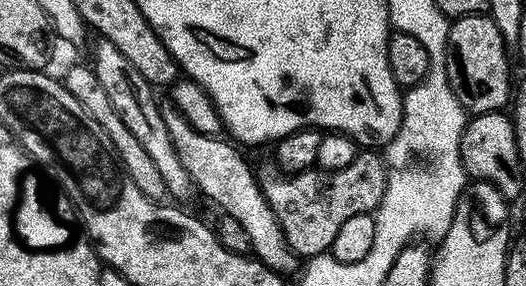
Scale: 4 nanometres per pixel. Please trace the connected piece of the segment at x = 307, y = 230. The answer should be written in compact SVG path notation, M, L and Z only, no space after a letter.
M363 150L360 151L357 158L353 158L353 162L349 162L349 166L345 166L345 170L333 170L332 172L307 170L278 177L280 180L271 176L267 181L262 181L263 197L269 202L273 214L276 215L289 248L295 252L296 257L310 258L324 255L330 250L333 246L333 238L337 238L341 226L349 218L353 218L353 214L374 213L385 194L387 166L384 157L378 151Z

